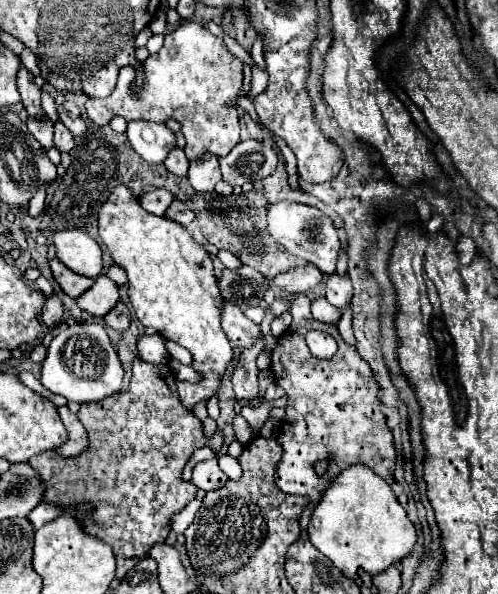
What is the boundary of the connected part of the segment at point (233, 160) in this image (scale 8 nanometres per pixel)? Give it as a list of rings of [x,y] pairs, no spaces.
[[[249,138],[239,142],[227,156],[219,158],[219,166],[225,182],[231,186],[241,186],[245,182],[259,182],[273,174],[277,160],[279,156],[275,148]]]

